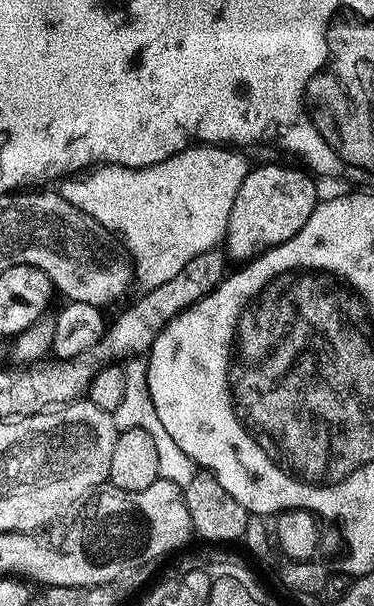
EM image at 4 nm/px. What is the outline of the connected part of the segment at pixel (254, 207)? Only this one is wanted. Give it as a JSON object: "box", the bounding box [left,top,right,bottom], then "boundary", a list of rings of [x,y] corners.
{"box":[225,163,319,260],"boundary":[[[279,163],[252,166],[248,170],[245,181],[241,181],[241,189],[237,189],[237,201],[233,201],[233,213],[225,236],[225,249],[232,260],[254,259],[262,251],[289,241],[289,237],[296,235],[301,225],[309,221],[319,199],[315,179],[303,171],[282,167]]]}

